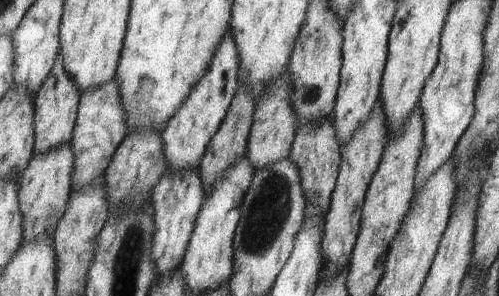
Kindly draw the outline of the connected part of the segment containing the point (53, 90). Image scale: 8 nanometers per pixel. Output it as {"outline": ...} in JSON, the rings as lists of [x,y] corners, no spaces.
{"outline":[[[58,55],[54,64],[53,73],[44,82],[42,90],[34,98],[36,116],[34,116],[34,132],[36,132],[36,145],[34,154],[48,154],[62,144],[72,143],[72,137],[77,128],[77,118],[80,108],[81,94],[78,86],[74,84],[72,76],[64,68],[64,56]]]}

